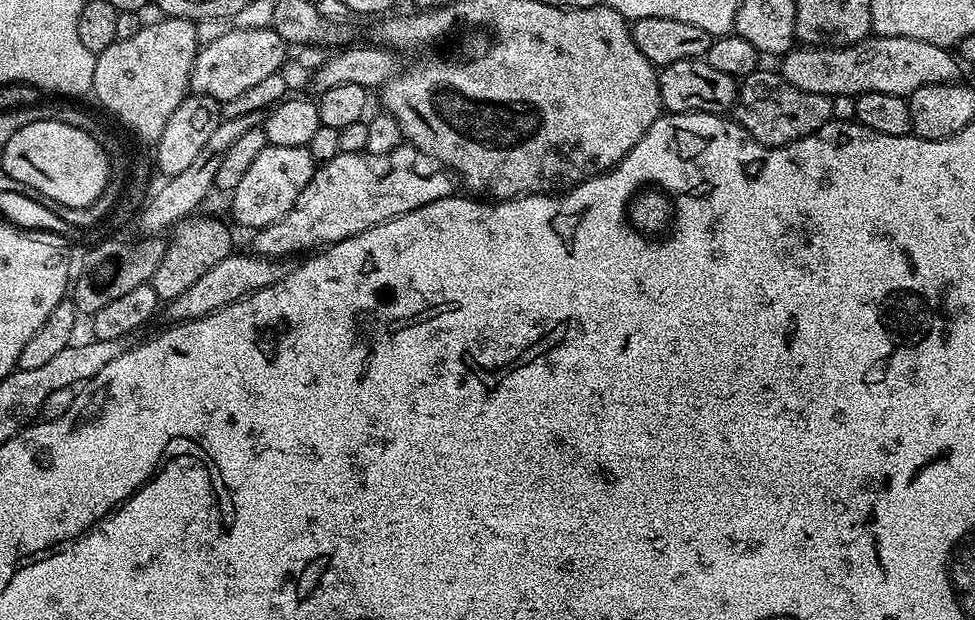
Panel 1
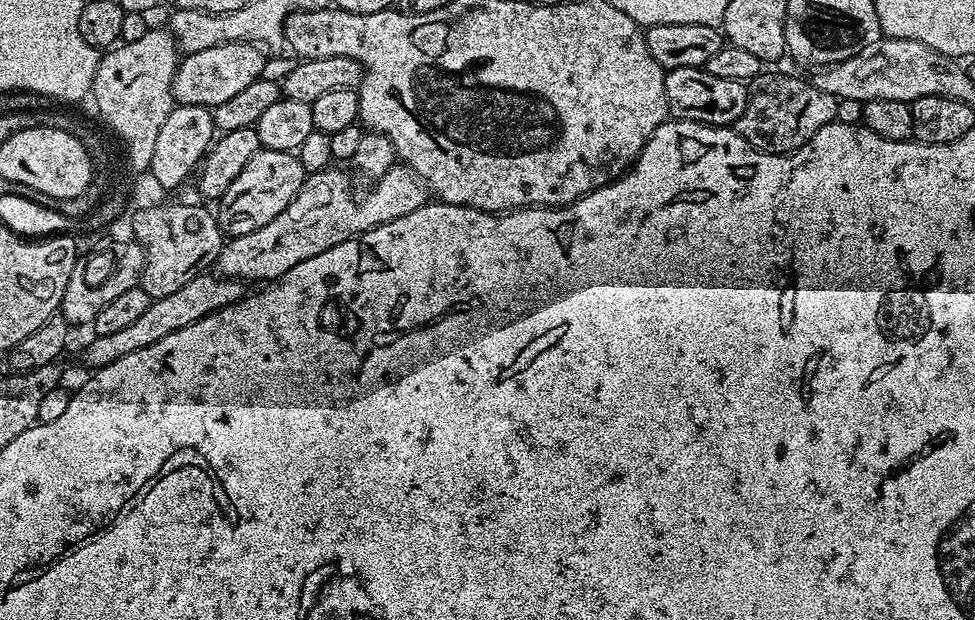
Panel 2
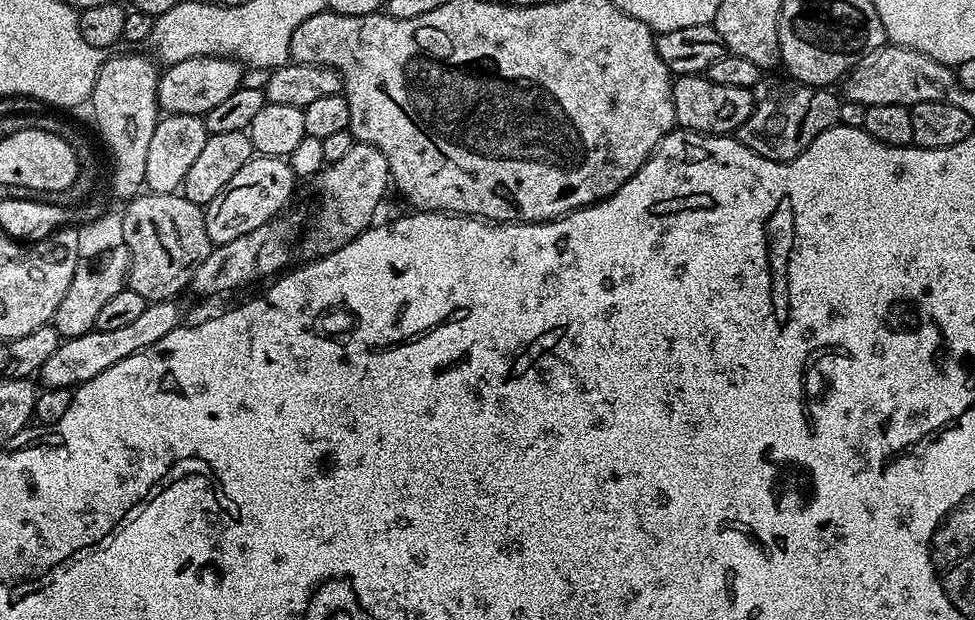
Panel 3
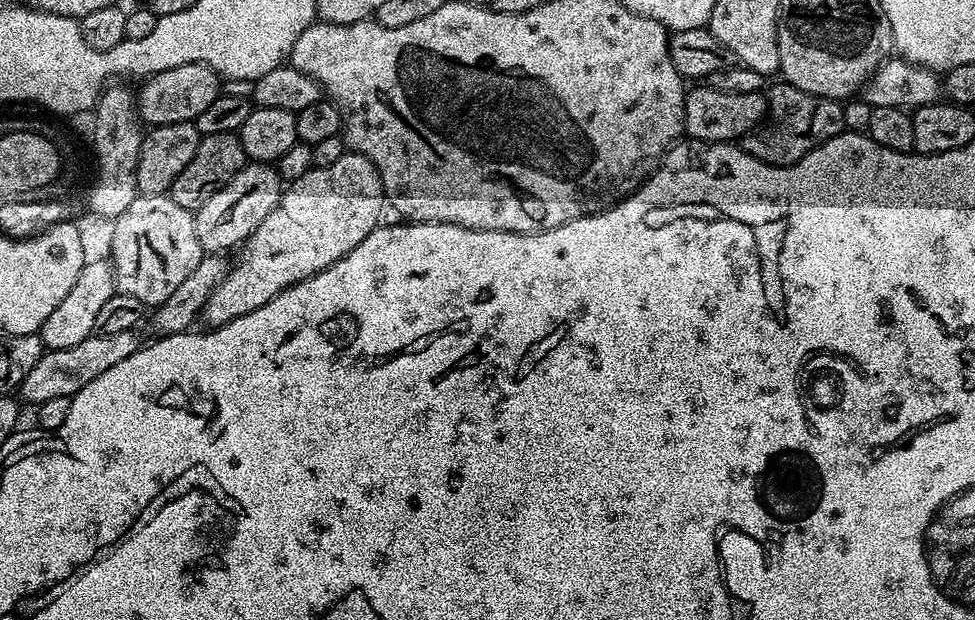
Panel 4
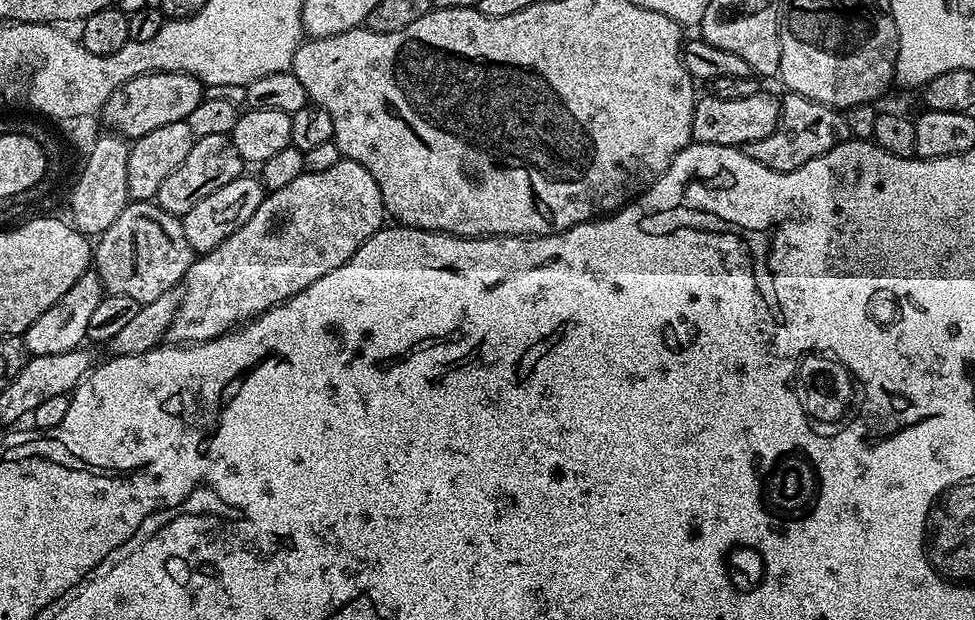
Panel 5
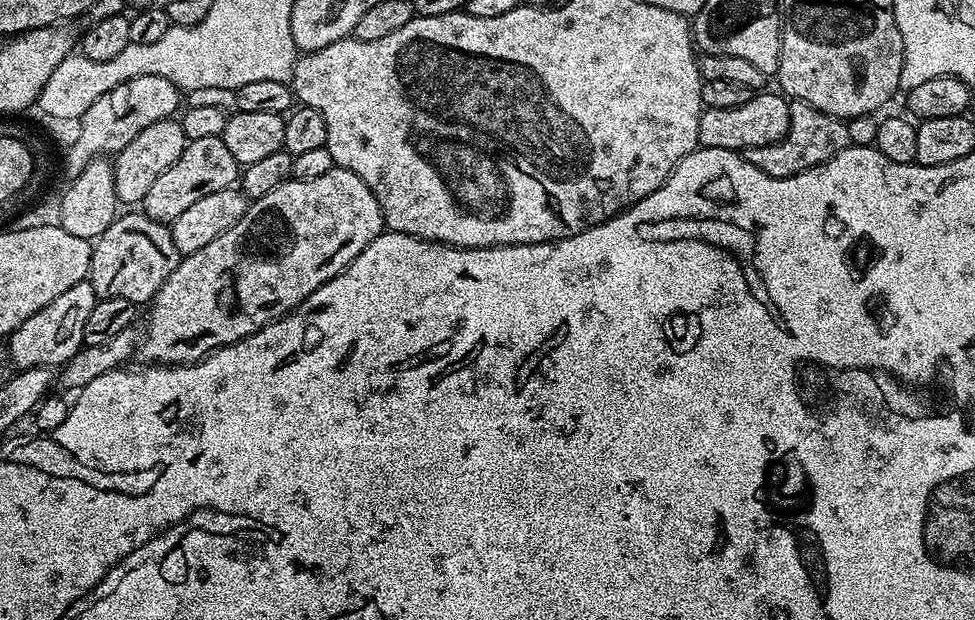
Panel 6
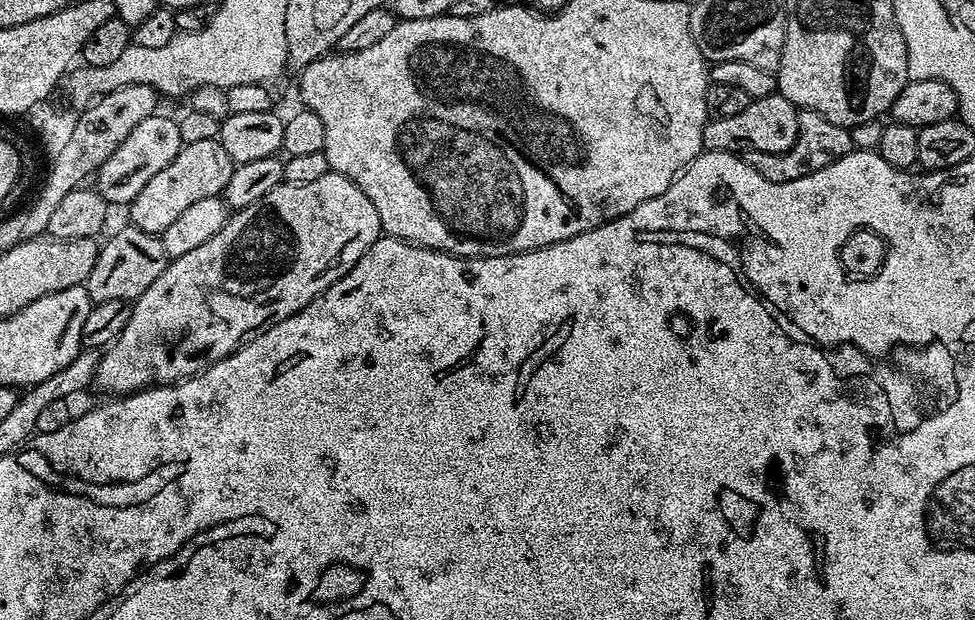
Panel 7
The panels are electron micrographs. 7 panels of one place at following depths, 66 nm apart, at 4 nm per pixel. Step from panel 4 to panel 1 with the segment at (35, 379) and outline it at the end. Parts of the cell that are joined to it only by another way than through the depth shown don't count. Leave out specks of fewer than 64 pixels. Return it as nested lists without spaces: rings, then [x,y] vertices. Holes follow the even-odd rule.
[[[233,254],[222,258],[222,262],[218,262],[218,266],[214,266],[210,270],[206,270],[206,274],[202,274],[202,278],[198,278],[198,282],[194,282],[194,286],[190,286],[190,290],[178,294],[178,298],[167,301],[169,321],[197,320],[206,314],[222,310],[226,306],[246,298],[251,292],[257,292],[266,286],[274,286],[292,270],[291,263],[284,260],[271,260],[268,256]]]

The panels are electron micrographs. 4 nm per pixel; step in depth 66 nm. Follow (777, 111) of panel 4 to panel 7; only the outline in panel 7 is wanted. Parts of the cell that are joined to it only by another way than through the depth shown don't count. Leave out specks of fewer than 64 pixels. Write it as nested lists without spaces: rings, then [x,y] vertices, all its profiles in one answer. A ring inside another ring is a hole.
[[[809,108],[803,109],[798,118],[798,138],[790,150],[778,154],[766,154],[762,150],[743,153],[743,158],[753,170],[758,170],[766,182],[794,182],[798,178],[806,178],[806,174],[814,174],[814,170],[822,170],[822,166],[830,166],[830,162],[838,162],[846,154],[854,151],[851,131],[818,114]]]

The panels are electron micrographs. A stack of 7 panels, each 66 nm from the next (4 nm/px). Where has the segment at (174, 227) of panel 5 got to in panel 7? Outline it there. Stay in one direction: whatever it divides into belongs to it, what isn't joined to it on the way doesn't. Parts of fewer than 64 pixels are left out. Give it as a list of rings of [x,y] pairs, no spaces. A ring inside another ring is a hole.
[[[127,226],[116,232],[105,244],[99,245],[94,262],[94,270],[90,270],[86,281],[88,297],[93,304],[126,300],[134,302],[162,274],[169,262],[166,250],[162,246],[159,235],[144,232],[135,226]]]

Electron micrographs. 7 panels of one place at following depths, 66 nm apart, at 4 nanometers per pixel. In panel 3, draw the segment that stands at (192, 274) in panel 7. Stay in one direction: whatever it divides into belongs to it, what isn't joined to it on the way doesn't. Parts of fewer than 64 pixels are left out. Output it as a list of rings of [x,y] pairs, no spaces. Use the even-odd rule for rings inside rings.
[[[354,142],[340,161],[323,168],[314,184],[320,195],[320,209],[304,240],[304,248],[309,257],[319,258],[349,244],[373,223],[372,215],[383,202],[384,191],[390,188],[386,154],[369,144]]]

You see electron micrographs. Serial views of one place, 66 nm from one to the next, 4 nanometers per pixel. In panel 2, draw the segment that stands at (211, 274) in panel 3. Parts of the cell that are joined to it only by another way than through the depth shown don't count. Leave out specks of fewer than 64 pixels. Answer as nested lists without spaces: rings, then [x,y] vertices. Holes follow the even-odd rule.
[[[329,166],[322,172],[305,175],[298,194],[278,218],[266,222],[266,226],[258,226],[258,230],[250,230],[250,234],[231,237],[218,254],[215,271],[231,280],[271,282],[298,266],[298,262],[306,262],[306,258],[314,258],[314,254],[322,254],[379,224],[406,218],[406,214],[414,214],[426,203],[425,185],[407,166],[386,170],[373,183],[376,185],[365,192],[355,192],[351,178],[336,168],[339,167]]]

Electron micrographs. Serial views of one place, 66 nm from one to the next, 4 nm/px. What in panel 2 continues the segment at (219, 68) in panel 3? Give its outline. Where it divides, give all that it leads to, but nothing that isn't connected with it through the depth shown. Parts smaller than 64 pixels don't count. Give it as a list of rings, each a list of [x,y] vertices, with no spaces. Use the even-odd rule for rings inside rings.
[[[243,40],[210,46],[210,50],[189,52],[176,65],[172,79],[172,99],[177,105],[202,106],[209,110],[217,108],[238,94],[250,82],[261,79],[264,72],[264,56],[259,47]]]

